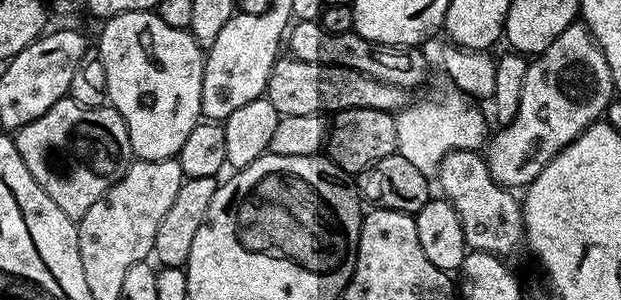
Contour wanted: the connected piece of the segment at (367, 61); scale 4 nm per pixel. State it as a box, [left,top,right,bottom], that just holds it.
[286,20,428,91]

